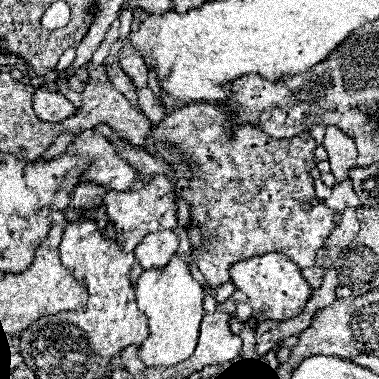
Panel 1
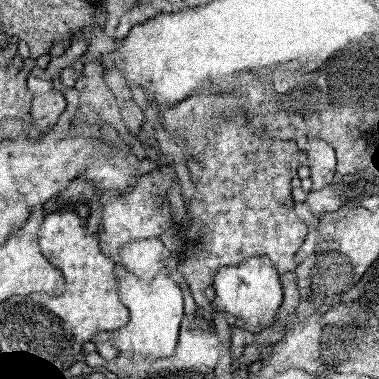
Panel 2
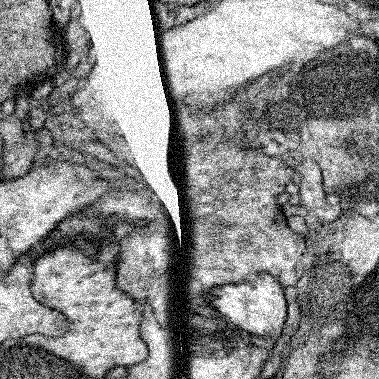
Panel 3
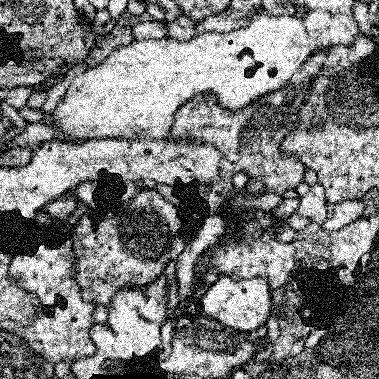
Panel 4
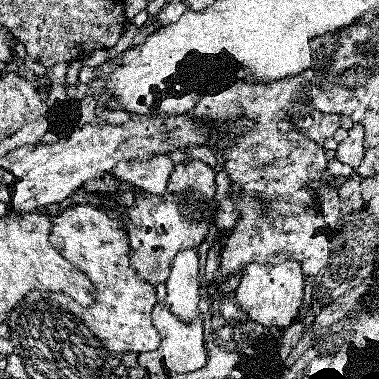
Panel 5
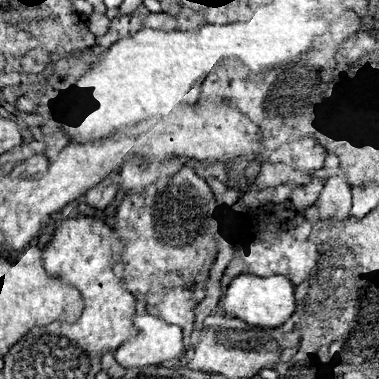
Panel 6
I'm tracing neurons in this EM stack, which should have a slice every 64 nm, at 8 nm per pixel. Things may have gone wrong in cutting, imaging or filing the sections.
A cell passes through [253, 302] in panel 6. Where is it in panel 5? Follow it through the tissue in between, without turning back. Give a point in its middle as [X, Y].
[275, 297]

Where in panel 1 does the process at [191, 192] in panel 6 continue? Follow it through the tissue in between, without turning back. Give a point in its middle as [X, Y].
[153, 208]

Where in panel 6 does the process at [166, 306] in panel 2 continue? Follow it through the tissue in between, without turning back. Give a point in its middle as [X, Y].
[158, 340]

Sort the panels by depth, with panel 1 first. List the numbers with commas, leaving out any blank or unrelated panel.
1, 2, 3, 5, 4, 6

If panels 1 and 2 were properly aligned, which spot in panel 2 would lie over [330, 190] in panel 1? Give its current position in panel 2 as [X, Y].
[308, 194]

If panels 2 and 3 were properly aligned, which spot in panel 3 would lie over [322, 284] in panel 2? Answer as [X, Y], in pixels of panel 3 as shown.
[320, 297]

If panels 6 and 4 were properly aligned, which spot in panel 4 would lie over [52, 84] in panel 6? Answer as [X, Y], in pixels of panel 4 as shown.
[46, 80]

